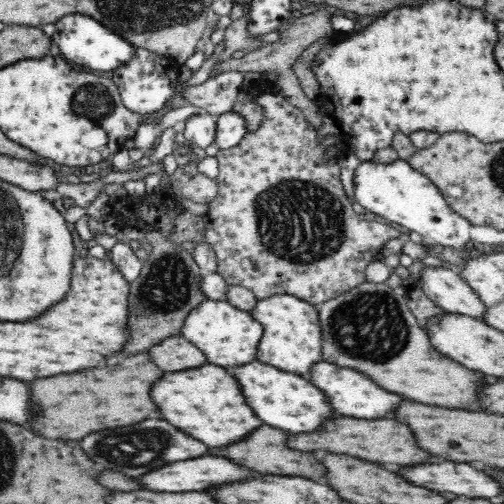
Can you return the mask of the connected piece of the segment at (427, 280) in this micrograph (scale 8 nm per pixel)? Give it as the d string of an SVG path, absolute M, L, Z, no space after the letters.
M426 262L421 271L419 284L436 304L449 313L471 316L483 320L488 314L486 303L458 273L436 262Z

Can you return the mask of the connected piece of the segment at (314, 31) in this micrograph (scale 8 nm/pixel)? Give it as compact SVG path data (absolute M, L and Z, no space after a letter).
M319 5L315 9L309 11L301 11L297 16L290 20L288 26L283 31L280 31L280 39L276 42L270 42L266 44L264 48L256 50L256 52L248 52L241 58L230 58L228 62L218 61L213 67L209 75L212 72L258 72L264 74L267 72L276 73L278 75L279 82L277 83L278 90L282 93L282 96L288 96L288 100L292 100L292 104L296 104L296 108L300 108L304 116L308 116L308 122L312 124L315 128L320 127L321 116L320 112L317 110L317 104L315 100L310 100L304 93L304 88L302 87L299 79L293 73L291 66L294 61L300 56L300 54L310 46L316 40L324 39L325 37L332 37L334 35L334 30L332 26L332 18L336 14L330 12L330 7Z

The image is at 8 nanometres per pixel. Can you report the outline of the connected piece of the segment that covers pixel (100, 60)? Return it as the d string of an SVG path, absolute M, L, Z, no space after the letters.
M63 16L58 22L55 22L55 33L51 37L61 52L61 56L68 60L68 63L76 64L80 68L96 70L96 72L112 72L130 65L136 58L136 47L124 37L114 34L104 25L100 24L90 16Z

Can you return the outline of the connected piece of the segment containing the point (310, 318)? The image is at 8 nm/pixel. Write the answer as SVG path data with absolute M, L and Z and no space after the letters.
M274 295L258 300L251 311L264 325L264 338L258 348L258 360L294 374L310 374L312 366L324 360L323 328L318 307L292 295Z

